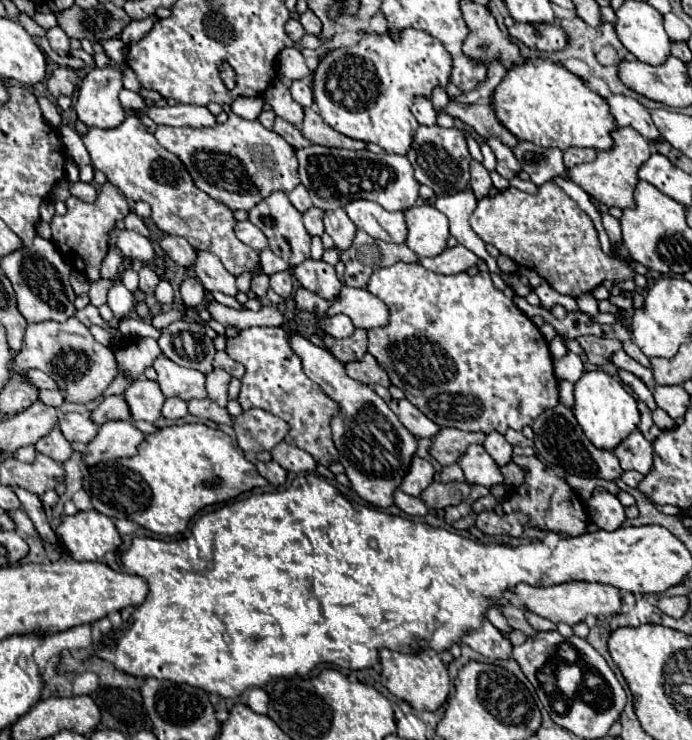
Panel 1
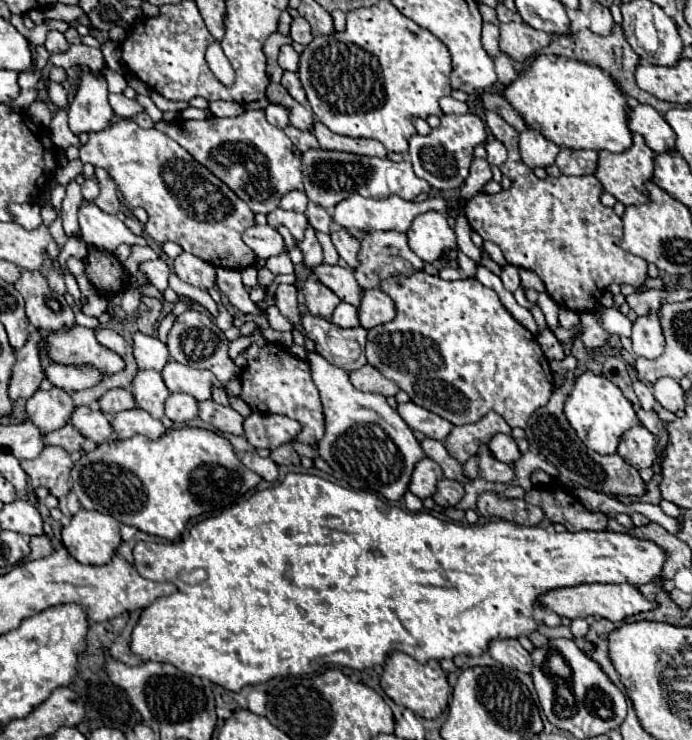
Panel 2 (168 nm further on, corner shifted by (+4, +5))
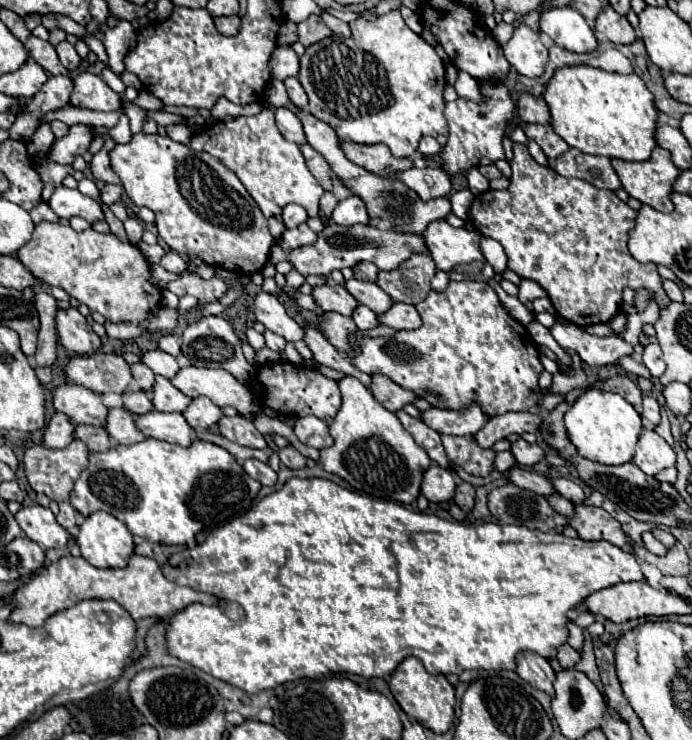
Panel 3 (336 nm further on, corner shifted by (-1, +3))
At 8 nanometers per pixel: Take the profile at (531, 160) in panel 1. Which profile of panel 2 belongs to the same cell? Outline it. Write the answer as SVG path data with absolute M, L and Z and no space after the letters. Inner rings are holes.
M527 128L519 134L519 150L521 150L523 162L531 170L535 170L535 168L553 166L561 148L557 144L545 140L543 136L539 136L539 132Z

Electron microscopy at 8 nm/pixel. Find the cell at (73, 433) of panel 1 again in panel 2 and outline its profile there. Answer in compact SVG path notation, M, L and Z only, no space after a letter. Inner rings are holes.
M99 400L89 402L85 406L75 406L75 412L71 414L69 424L85 438L93 440L95 444L101 444L113 436L113 430L109 426L109 418L105 418L103 412L99 412Z

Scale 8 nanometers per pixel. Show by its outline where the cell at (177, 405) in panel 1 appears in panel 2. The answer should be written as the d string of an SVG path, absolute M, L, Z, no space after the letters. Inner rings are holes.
M171 394L165 400L165 416L173 422L187 422L197 416L197 400L189 394Z

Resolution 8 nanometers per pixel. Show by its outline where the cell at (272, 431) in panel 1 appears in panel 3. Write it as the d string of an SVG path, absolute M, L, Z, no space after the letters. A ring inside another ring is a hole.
M316 416L298 418L294 432L302 444L312 446L316 450L322 450L322 448L328 448L334 444L334 438L330 436L328 424Z

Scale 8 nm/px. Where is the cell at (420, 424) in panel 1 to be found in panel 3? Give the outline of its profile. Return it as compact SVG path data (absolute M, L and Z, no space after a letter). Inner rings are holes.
M472 402L466 408L460 410L442 410L442 408L430 408L422 414L422 422L430 426L432 430L440 434L452 434L452 436L474 436L490 416L480 408L478 402Z

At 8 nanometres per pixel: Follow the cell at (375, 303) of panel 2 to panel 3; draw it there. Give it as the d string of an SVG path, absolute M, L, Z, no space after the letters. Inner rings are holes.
M396 302L388 314L380 316L380 324L392 326L396 330L416 330L422 326L422 318L414 306Z

